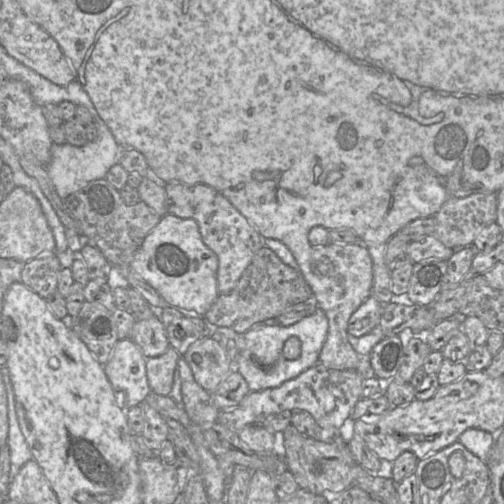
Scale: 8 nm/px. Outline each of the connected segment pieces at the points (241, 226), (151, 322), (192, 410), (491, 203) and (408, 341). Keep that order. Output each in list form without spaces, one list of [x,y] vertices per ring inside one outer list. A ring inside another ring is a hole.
[[[170,182],[163,184],[166,191],[168,214],[194,219],[202,240],[218,257],[217,284],[220,294],[229,293],[235,288],[243,272],[251,263],[256,252],[265,246],[258,230],[217,190],[204,184],[187,185]]]
[[[158,314],[145,320],[137,320],[130,339],[139,347],[145,358],[158,357],[170,347]]]
[[[180,356],[177,367],[180,371],[184,410],[196,425],[210,427],[218,421],[220,413],[213,403],[211,393],[195,381],[190,366],[183,356]]]
[[[473,193],[464,198],[451,198],[433,216],[436,222],[434,235],[445,246],[457,250],[472,246],[477,233],[497,218],[497,193]]]
[[[409,328],[404,329],[399,337],[403,342],[404,358],[398,370],[398,379],[410,382],[415,371],[422,367],[425,359],[431,353],[431,348],[425,340],[424,333],[414,333]]]

